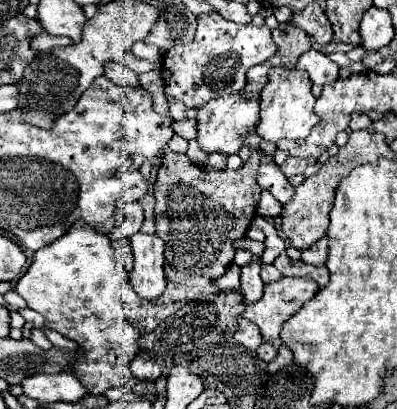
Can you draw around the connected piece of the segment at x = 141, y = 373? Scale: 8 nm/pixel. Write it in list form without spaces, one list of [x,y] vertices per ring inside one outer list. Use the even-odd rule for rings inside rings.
[[[140,352],[132,364],[130,364],[130,370],[132,374],[138,378],[138,380],[144,380],[144,382],[154,382],[156,378],[160,378],[160,366],[144,352]]]

